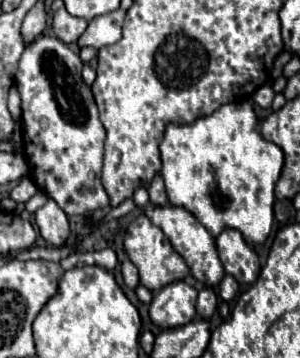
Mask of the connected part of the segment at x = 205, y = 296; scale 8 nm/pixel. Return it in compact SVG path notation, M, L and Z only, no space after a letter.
M213 289L199 291L199 297L197 297L197 315L201 319L209 321L215 309L217 309L217 295L215 295L215 291Z

